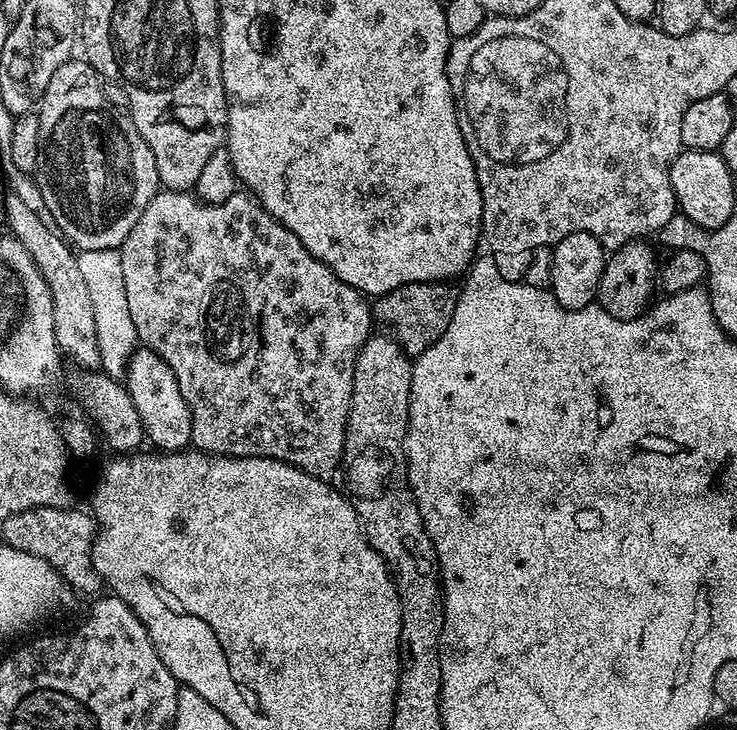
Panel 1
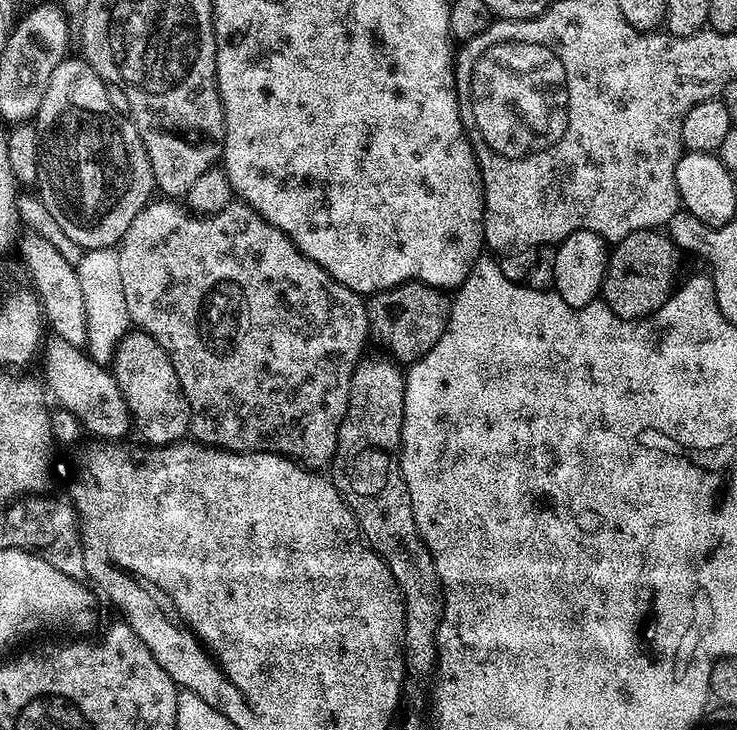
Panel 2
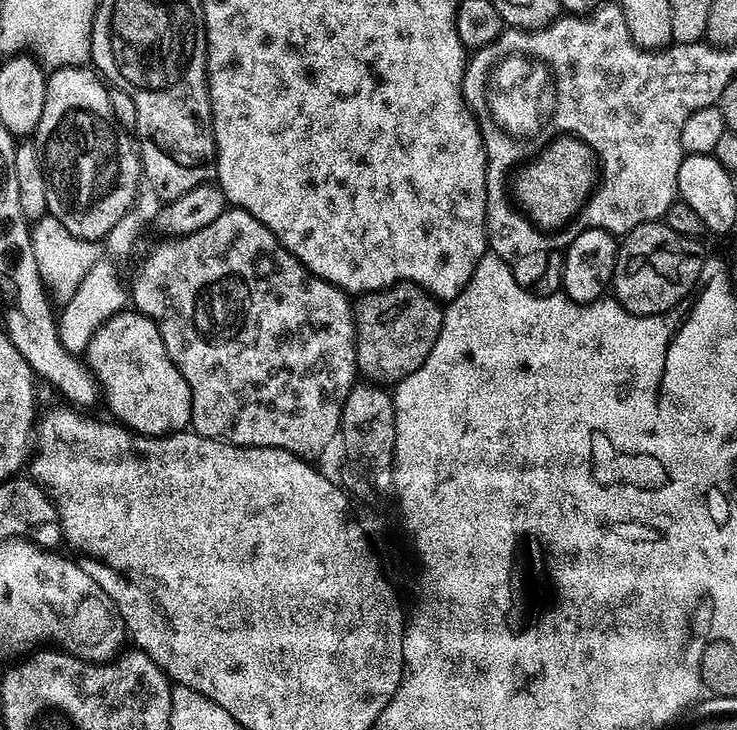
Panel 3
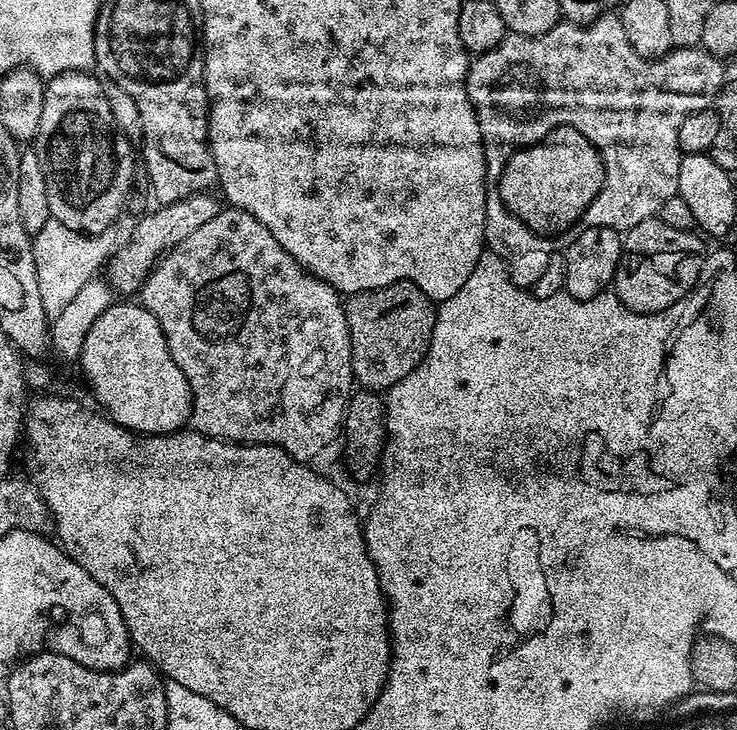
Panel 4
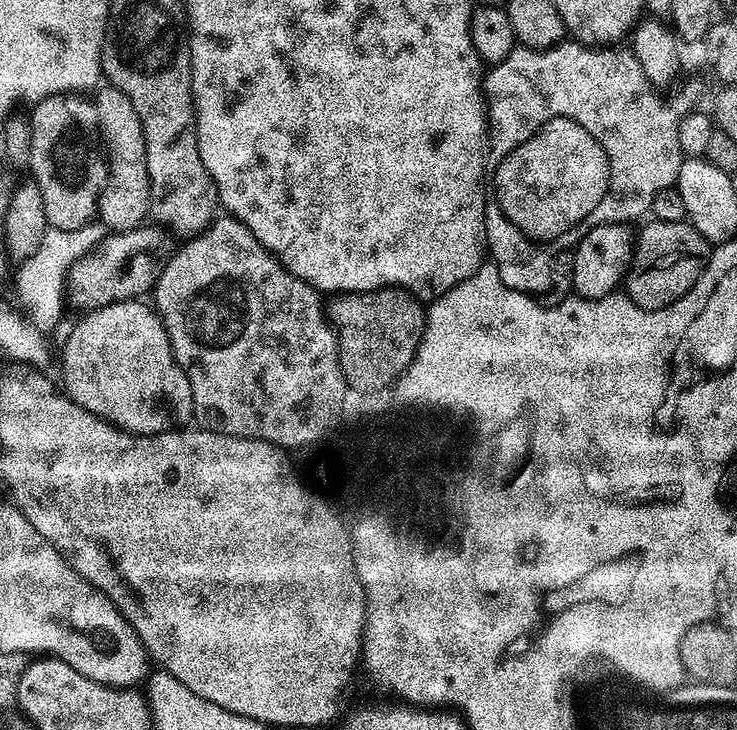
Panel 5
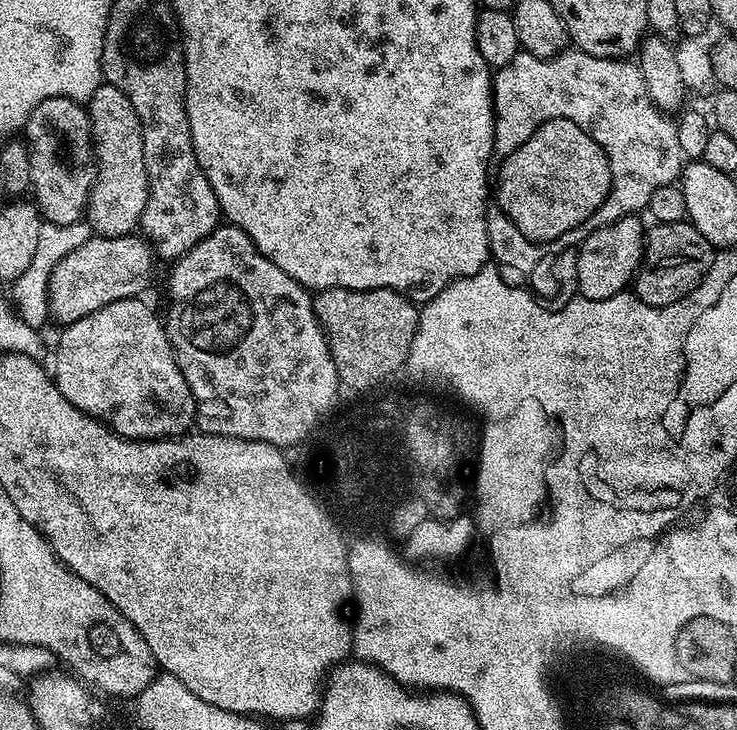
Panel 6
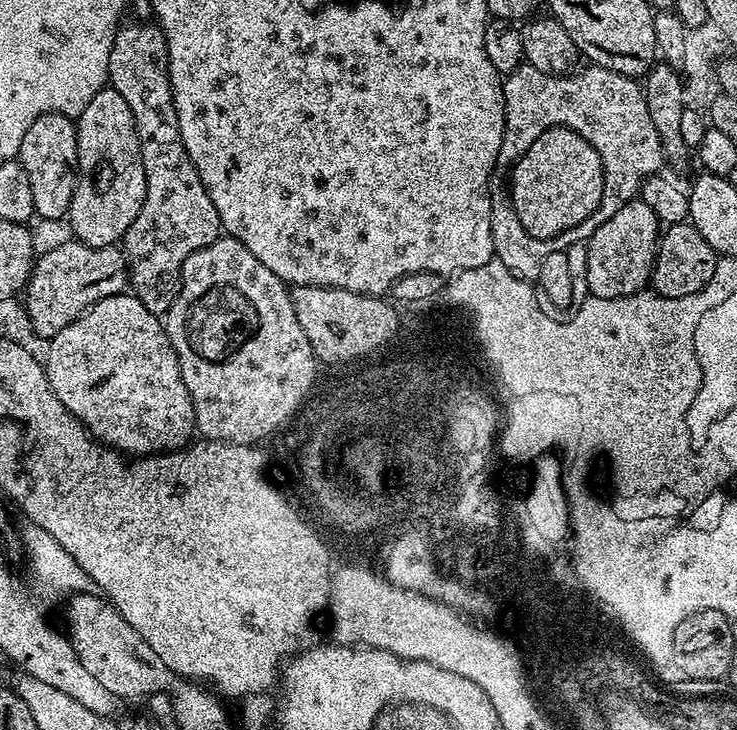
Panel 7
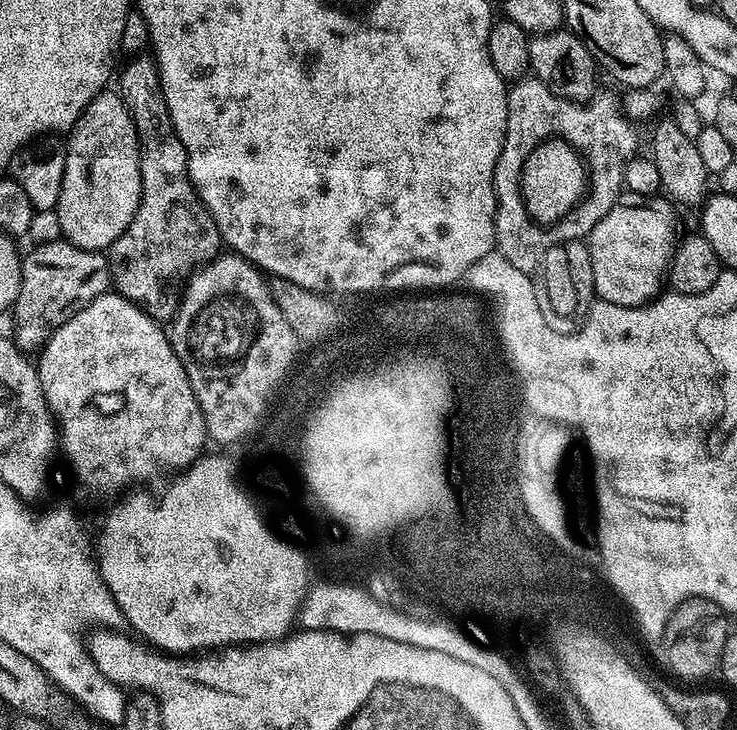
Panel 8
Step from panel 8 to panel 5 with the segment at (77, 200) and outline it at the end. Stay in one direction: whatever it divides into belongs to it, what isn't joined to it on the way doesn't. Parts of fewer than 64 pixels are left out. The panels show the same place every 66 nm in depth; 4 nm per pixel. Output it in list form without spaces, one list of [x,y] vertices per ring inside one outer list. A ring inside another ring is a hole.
[[[104,86],[96,94],[94,103],[100,119],[100,131],[110,153],[110,175],[104,186],[104,195],[100,197],[98,212],[113,233],[128,232],[132,228],[141,227],[149,219],[152,207],[152,187],[142,122],[138,118],[138,110],[134,110],[134,102],[130,102],[122,90]]]

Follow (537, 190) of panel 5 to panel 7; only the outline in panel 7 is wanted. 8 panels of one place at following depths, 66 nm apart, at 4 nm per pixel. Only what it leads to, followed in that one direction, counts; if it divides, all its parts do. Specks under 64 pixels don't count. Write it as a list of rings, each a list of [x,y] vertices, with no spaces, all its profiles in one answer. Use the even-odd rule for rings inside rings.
[[[548,128],[538,134],[530,150],[526,150],[526,154],[516,159],[507,176],[508,199],[512,201],[514,214],[518,214],[518,222],[522,222],[522,230],[526,230],[526,234],[530,234],[533,241],[549,240],[578,226],[578,222],[590,218],[590,214],[594,214],[594,210],[598,210],[602,202],[602,158],[598,158],[598,150],[594,150],[594,146],[590,146],[590,142],[582,138],[582,134],[569,128]]]

